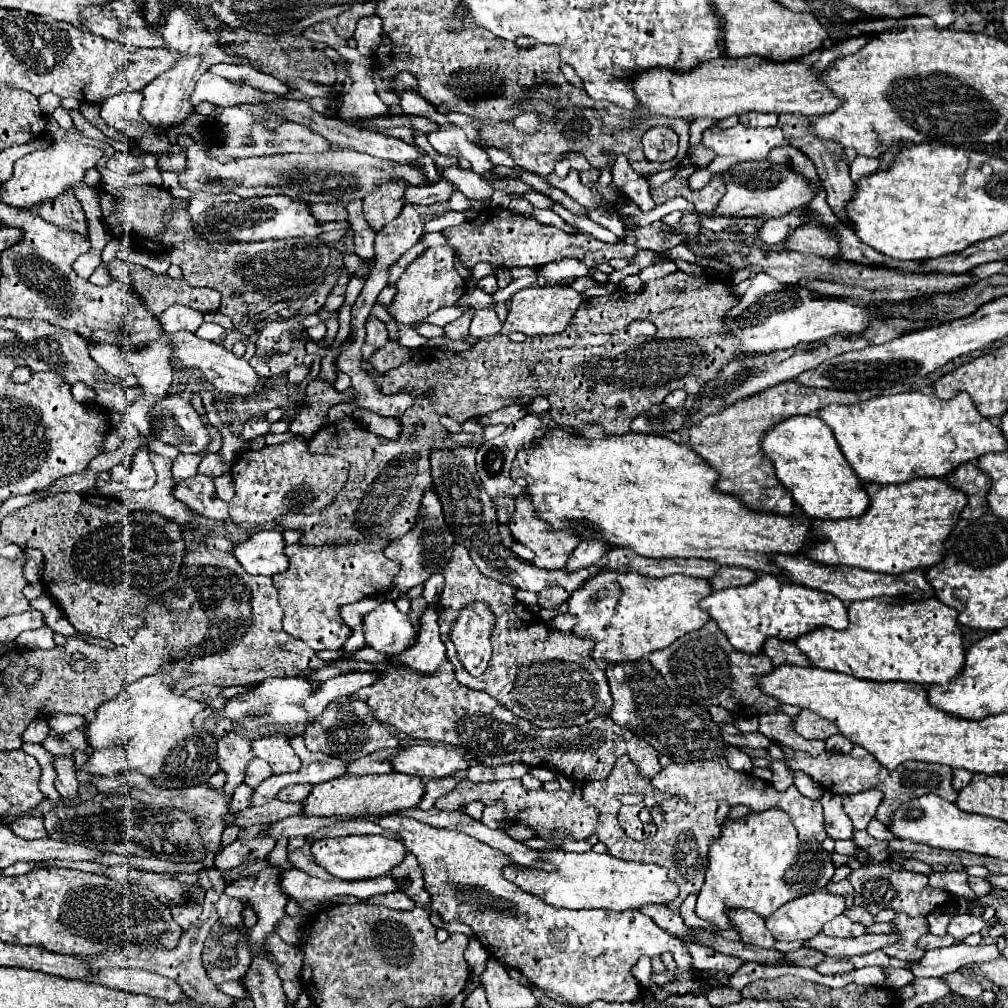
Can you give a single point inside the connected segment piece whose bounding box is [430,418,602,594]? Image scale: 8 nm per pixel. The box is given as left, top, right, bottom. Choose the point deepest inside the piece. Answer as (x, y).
(468, 513)

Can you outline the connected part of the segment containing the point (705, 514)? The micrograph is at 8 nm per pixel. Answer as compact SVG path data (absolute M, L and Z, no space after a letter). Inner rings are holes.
M552 428L552 430L546 432L546 436L532 440L530 446L518 450L510 474L512 474L512 478L524 478L528 482L526 490L528 490L528 496L530 496L530 500L534 504L536 518L546 522L552 530L568 528L570 532L576 532L582 540L598 540L598 542L604 542L604 544L608 544L612 548L614 546L630 548L636 554L642 554L642 556L648 556L648 558L708 558L708 560L714 560L714 562L718 562L722 566L728 564L728 566L742 566L742 568L750 568L750 570L760 570L760 572L766 572L766 574L770 574L770 572L778 574L778 570L770 562L768 554L776 554L776 552L796 554L796 552L802 552L804 544L810 538L810 522L804 517L792 518L792 516L750 512L748 508L744 508L744 504L738 498L726 496L726 494L720 494L718 490L714 490L714 482L718 480L718 474L710 466L706 466L704 460L696 458L696 454L688 446L676 444L670 438L664 438L664 436L630 432L630 434L624 434L624 436L606 436L606 438L590 440L590 438L582 436L582 434L568 432L564 428Z

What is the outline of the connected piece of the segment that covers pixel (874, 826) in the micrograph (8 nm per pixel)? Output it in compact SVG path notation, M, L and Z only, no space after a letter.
M876 818L870 821L866 831L869 835L878 840L890 841L895 839L895 836Z

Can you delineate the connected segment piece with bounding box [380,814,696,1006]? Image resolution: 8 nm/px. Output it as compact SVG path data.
M388 814L380 818L380 826L384 830L396 832L400 840L406 844L408 852L412 852L418 858L418 864L424 872L424 890L430 894L430 910L436 912L442 922L458 920L468 924L478 942L488 950L492 958L496 958L504 966L520 970L532 984L536 984L544 992L564 996L570 1006L586 1006L594 1000L606 1002L642 1000L644 998L642 984L632 976L632 968L642 956L654 958L662 952L672 952L676 960L676 970L650 974L650 982L660 988L674 982L676 976L680 976L682 972L696 972L692 966L692 956L686 950L686 946L678 942L678 938L666 934L658 924L654 924L652 918L644 916L638 910L614 912L614 910L556 908L544 902L542 898L528 894L518 886L514 886L512 882L508 882L502 876L502 869L506 866L520 868L520 865L464 832L452 828L436 828L402 814Z

